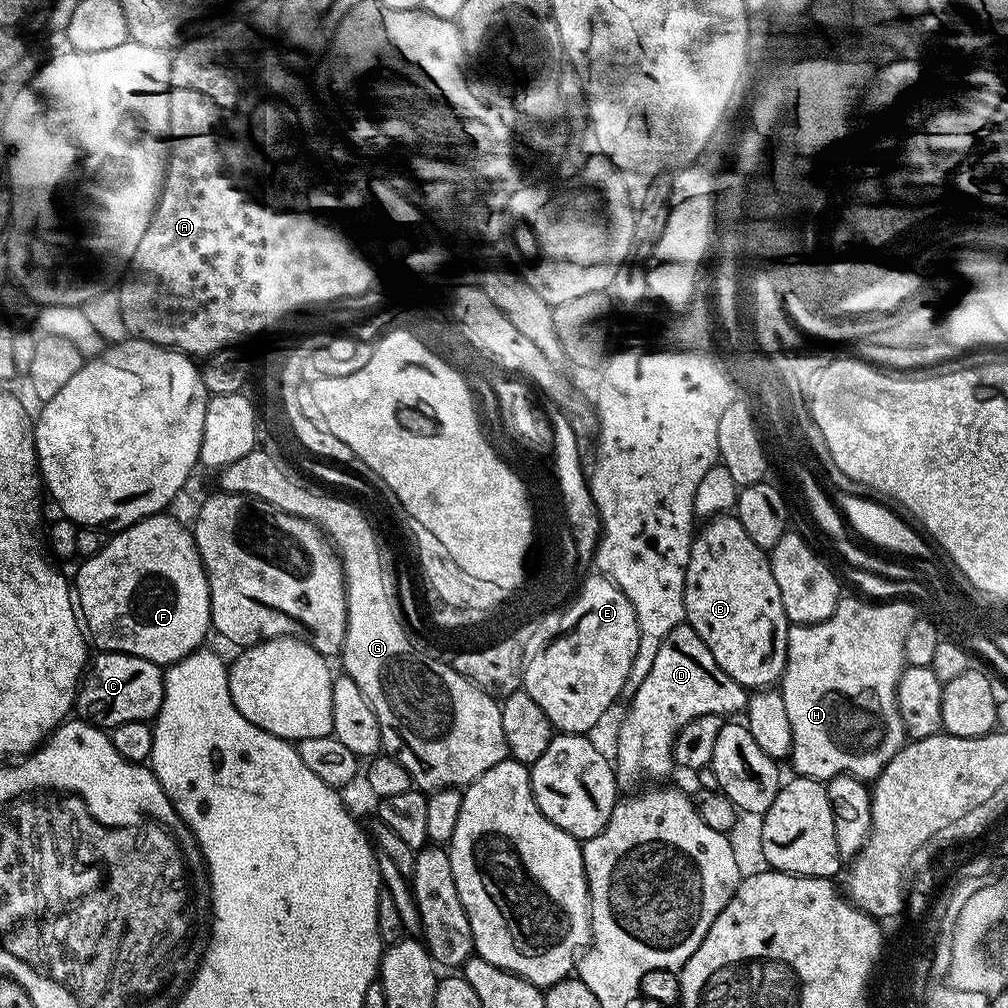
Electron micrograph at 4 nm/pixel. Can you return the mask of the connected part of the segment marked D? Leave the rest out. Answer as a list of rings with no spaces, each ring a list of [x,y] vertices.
[[[688,623],[674,626],[666,638],[662,638],[662,646],[658,646],[658,655],[654,657],[654,666],[650,666],[650,674],[642,678],[642,682],[631,693],[632,705],[616,732],[616,756],[614,767],[616,769],[617,785],[636,784],[643,776],[649,776],[649,781],[660,782],[663,776],[674,772],[672,748],[676,745],[676,736],[694,718],[702,718],[706,714],[714,714],[721,718],[728,718],[731,712],[743,713],[748,707],[749,693],[718,662],[714,662],[714,654],[706,650],[706,642],[698,638],[698,634]]]

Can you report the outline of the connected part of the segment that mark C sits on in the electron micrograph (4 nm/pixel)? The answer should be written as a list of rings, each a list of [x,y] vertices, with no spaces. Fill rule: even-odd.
[[[97,651],[83,677],[82,687],[77,691],[75,711],[79,719],[105,730],[117,728],[126,722],[155,721],[164,697],[164,673],[161,665],[146,658],[125,652]]]

